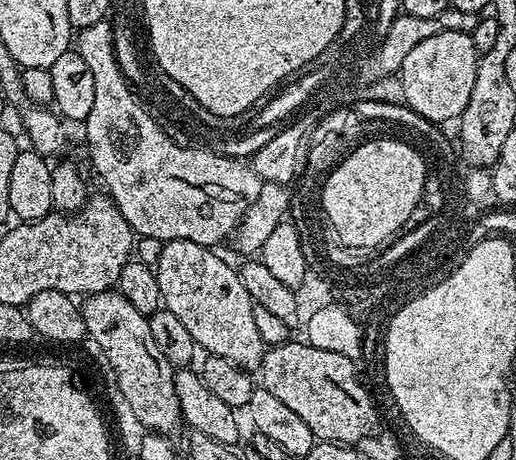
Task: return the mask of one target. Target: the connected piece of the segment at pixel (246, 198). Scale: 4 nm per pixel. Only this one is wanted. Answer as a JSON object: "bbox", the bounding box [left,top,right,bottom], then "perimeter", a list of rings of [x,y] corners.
{"bbox":[74,19,261,245],"perimeter":[[[108,19],[98,25],[79,28],[74,39],[74,49],[86,61],[90,74],[94,76],[94,106],[90,117],[84,120],[82,130],[88,138],[88,155],[98,178],[104,182],[107,198],[126,217],[137,236],[158,237],[165,241],[185,239],[205,245],[217,245],[235,232],[241,217],[261,189],[260,178],[252,172],[251,166],[239,158],[216,155],[202,148],[180,148],[151,119],[144,104],[134,94],[133,88],[124,78],[116,60],[112,25]]]}

